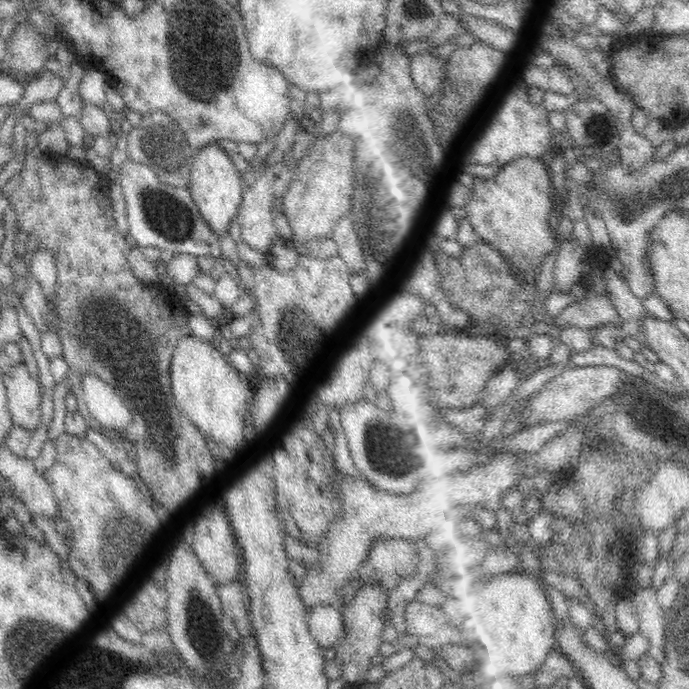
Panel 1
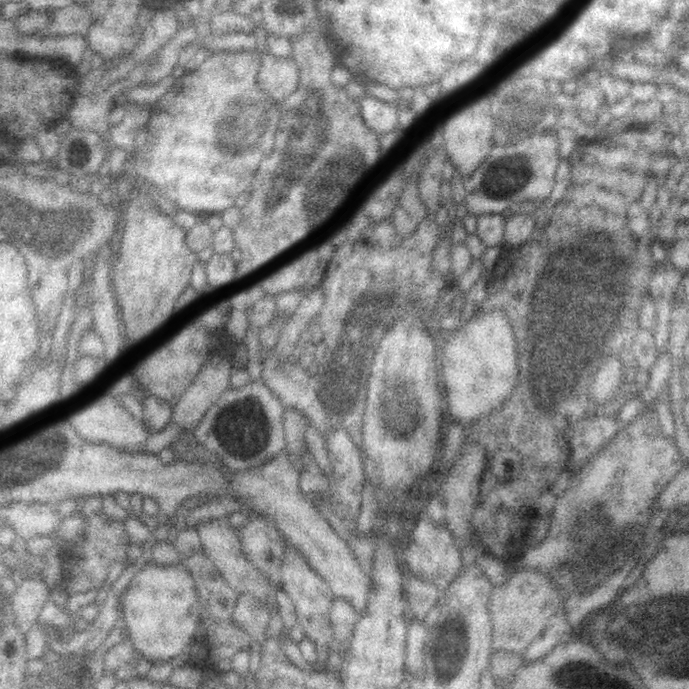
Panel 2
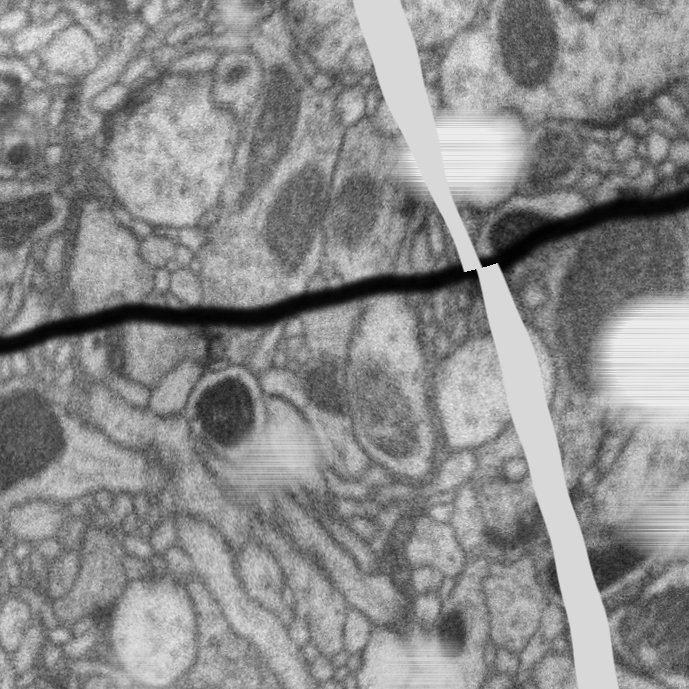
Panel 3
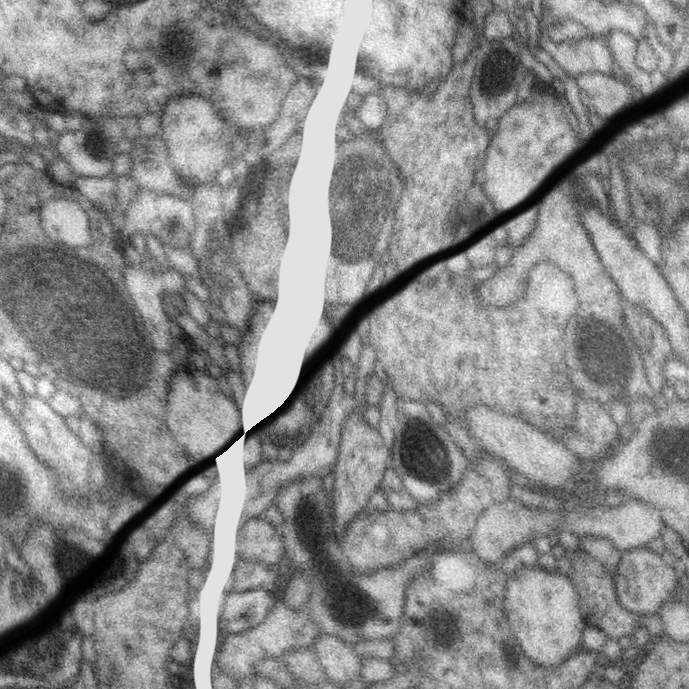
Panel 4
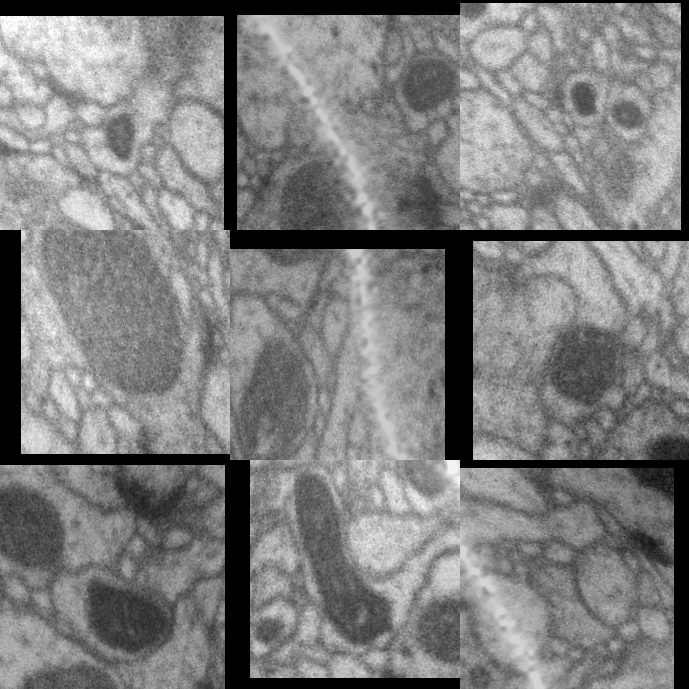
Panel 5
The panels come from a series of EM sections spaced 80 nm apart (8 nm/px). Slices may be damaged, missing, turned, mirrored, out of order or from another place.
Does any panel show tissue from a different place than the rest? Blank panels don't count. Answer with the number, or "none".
none

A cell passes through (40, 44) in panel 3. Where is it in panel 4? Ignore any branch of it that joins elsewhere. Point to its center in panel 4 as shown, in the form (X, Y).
(556, 4)

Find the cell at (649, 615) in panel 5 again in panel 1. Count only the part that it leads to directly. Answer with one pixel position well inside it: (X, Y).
(652, 619)

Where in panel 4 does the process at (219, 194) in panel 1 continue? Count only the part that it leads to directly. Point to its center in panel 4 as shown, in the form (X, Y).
(201, 148)

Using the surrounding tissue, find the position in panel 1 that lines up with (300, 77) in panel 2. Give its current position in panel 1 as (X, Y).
(414, 73)

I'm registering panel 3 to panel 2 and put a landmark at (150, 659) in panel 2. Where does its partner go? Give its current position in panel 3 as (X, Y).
(137, 687)

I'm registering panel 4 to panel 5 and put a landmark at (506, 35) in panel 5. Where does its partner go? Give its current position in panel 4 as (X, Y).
(581, 48)

